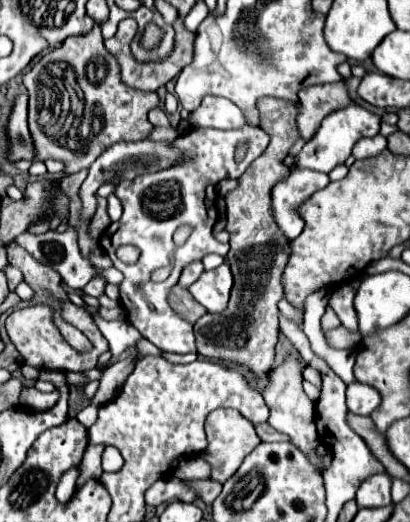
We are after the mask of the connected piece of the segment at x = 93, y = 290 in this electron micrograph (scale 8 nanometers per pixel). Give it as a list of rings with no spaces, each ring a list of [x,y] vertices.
[[[95,275],[95,277],[87,283],[85,293],[91,295],[91,297],[101,297],[103,291],[105,291],[105,285],[107,285],[107,281],[105,281],[101,275]]]

